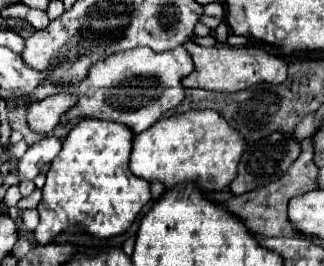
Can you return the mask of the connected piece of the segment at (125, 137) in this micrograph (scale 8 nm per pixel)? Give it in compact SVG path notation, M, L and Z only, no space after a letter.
M84 118L66 136L60 154L52 160L38 204L40 224L34 230L38 244L48 244L70 224L80 224L96 238L126 232L150 202L150 182L130 172L134 132L124 124Z

